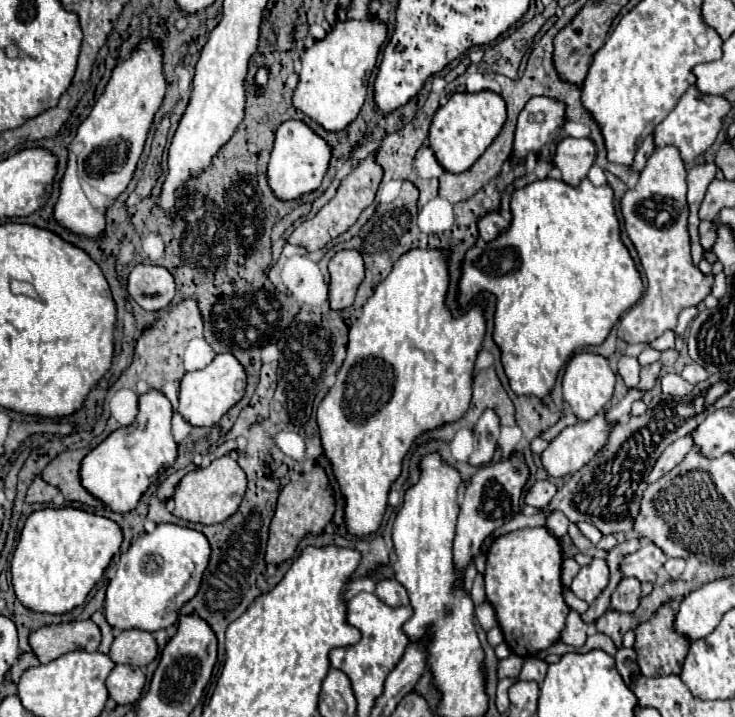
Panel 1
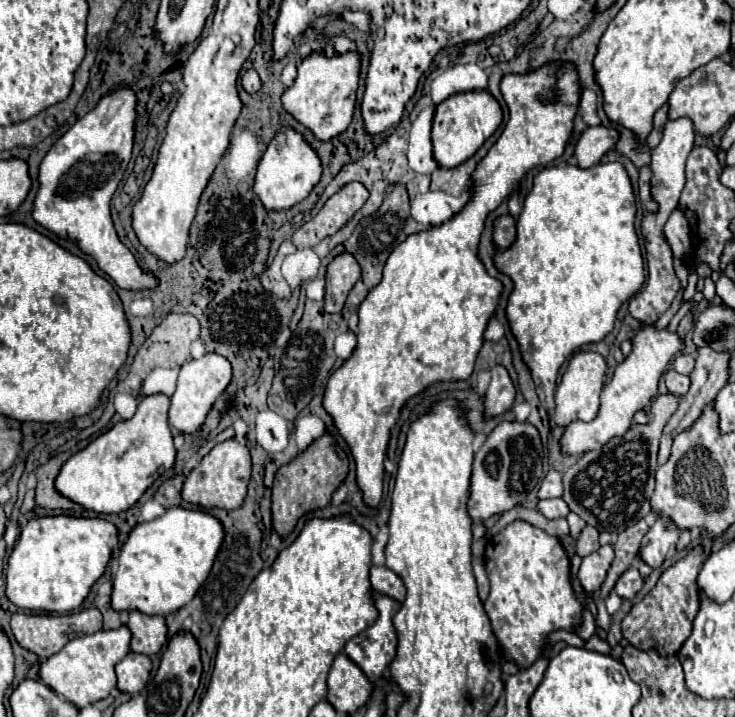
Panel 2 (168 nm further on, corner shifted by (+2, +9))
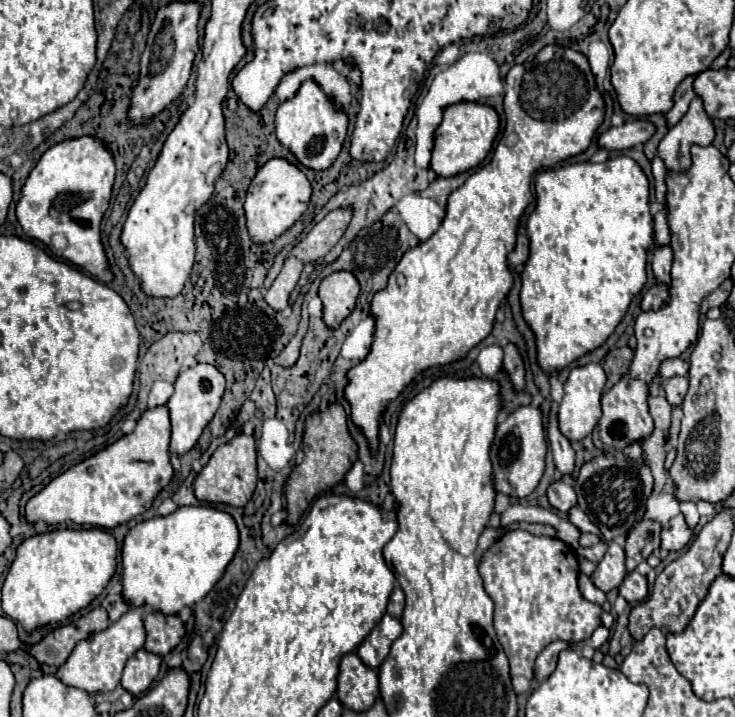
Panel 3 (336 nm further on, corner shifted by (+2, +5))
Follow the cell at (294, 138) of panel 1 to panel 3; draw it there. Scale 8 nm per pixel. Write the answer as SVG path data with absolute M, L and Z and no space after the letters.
M270 158L254 176L254 180L248 186L248 196L246 196L246 226L250 236L258 244L272 242L278 238L282 232L286 232L308 208L312 196L312 186L306 174L288 162L286 158Z

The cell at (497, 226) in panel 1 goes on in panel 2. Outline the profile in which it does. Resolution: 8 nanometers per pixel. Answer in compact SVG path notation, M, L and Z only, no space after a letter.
M500 216L494 222L494 242L500 248L510 248L516 240L516 220L512 216Z

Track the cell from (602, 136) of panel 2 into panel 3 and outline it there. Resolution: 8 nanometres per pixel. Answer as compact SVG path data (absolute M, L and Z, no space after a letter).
M632 120L622 126L614 126L598 136L598 146L606 150L624 150L636 144L644 144L654 134L654 126L650 122Z

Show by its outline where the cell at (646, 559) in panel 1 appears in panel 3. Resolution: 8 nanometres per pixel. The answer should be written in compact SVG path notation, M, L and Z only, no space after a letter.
M678 514L678 516L670 518L670 522L662 528L660 548L666 550L666 552L678 552L688 544L690 538L692 538L692 530L688 530L684 516Z

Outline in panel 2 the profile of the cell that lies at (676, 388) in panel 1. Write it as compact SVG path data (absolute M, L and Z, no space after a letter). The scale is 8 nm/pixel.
M668 370L668 372L664 374L664 382L666 382L668 392L670 392L670 394L676 394L676 396L682 396L682 394L688 392L688 388L690 388L688 376L678 374L676 370Z

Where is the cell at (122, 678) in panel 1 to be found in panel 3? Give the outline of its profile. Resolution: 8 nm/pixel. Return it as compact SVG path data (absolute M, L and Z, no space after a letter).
M138 650L124 666L122 672L122 688L128 690L132 696L144 694L160 670L160 658L146 650Z

